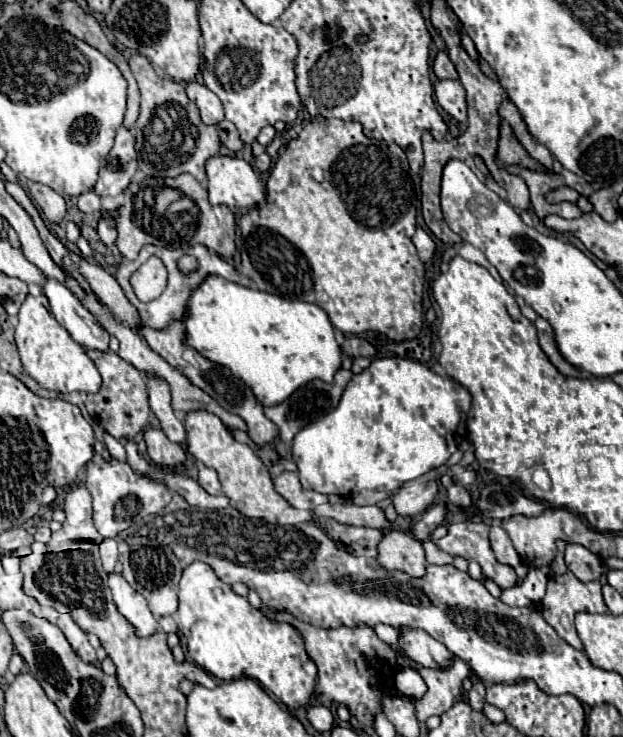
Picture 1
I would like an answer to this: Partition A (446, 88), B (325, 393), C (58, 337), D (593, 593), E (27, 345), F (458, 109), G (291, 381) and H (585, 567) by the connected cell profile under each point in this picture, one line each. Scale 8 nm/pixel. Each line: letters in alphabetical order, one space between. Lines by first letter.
A F
B
C E
D
G
H

